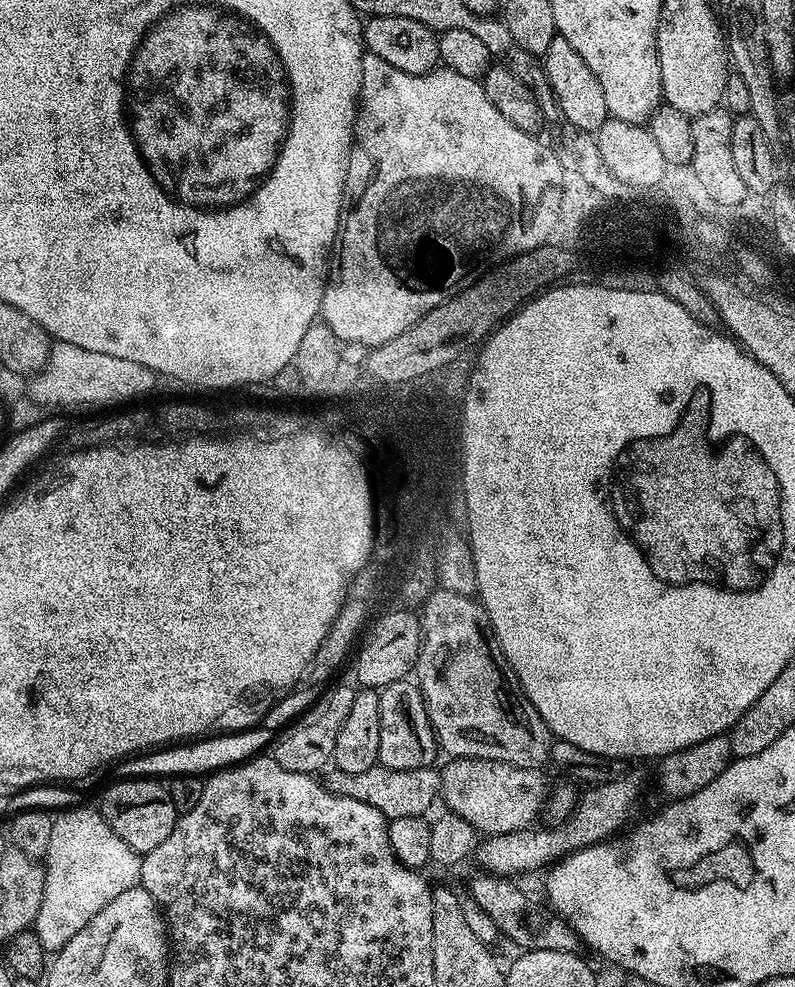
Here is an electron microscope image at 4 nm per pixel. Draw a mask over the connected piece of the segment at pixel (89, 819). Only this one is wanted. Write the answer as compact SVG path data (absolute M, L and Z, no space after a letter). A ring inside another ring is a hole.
M71 807L53 819L50 846L44 868L42 906L36 915L34 931L46 950L59 950L118 894L140 883L141 853L135 852L104 820L95 807Z

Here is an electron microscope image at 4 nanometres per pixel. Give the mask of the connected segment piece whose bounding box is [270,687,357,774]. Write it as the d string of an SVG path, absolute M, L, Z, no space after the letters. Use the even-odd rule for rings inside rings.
M355 687L332 688L329 692L322 693L277 740L275 737L271 741L272 760L278 762L282 770L291 772L316 774L319 773L319 768L327 769L334 754L334 742L338 742L338 730L342 730L342 722L346 722L346 714L350 714L356 693Z

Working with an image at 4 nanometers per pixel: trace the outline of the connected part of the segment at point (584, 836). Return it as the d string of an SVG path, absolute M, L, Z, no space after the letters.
M628 770L616 782L585 787L585 792L581 791L576 803L572 805L571 816L552 826L556 828L529 826L505 836L487 837L478 848L480 864L484 867L481 869L494 876L520 878L516 876L522 875L523 872L536 872L539 868L547 869L569 856L571 852L602 844L605 840L615 837L619 833L616 831L627 822L628 815L636 804L636 798L640 794L640 783L643 780L642 773Z

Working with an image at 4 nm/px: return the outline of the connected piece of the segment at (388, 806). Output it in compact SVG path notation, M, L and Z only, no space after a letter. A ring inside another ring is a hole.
M377 766L362 774L346 774L333 767L328 774L328 777L323 777L322 783L329 792L342 798L366 802L366 806L374 806L374 810L381 812L387 821L424 816L427 808L440 796L440 772L432 766L414 770L394 770Z

